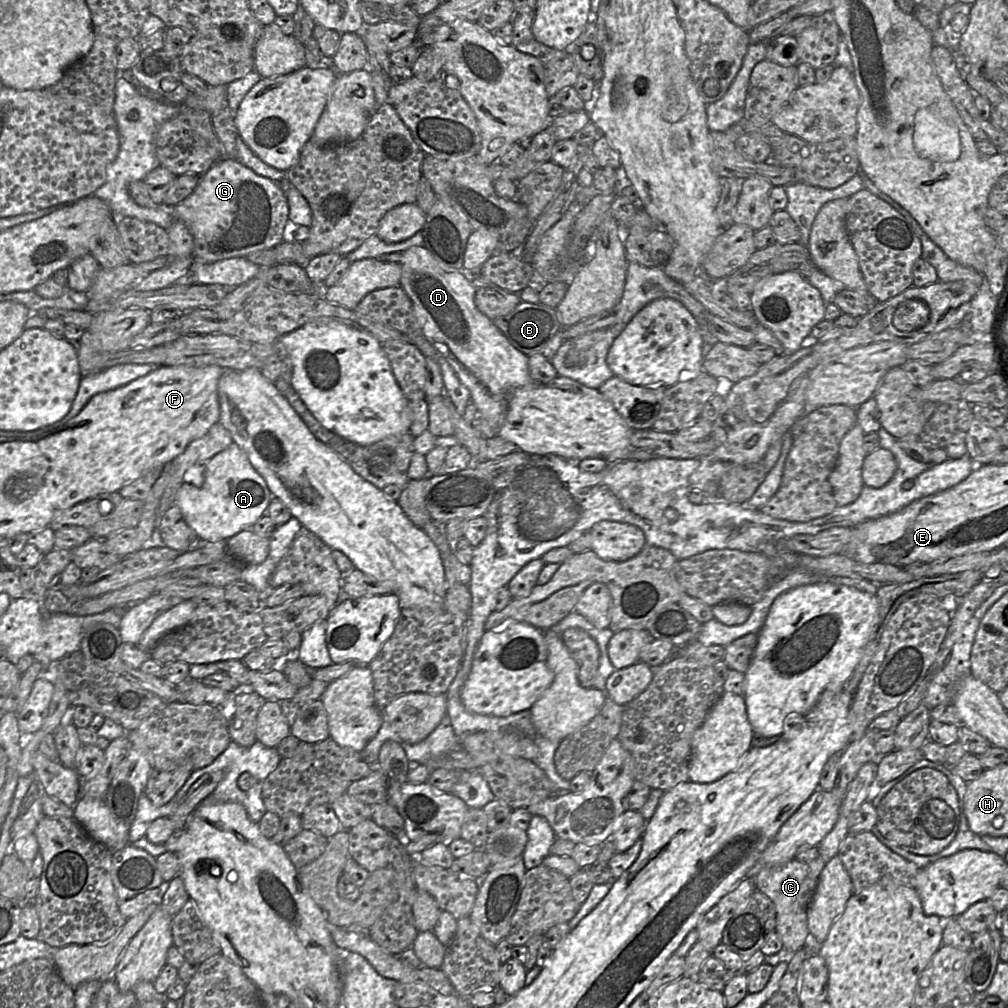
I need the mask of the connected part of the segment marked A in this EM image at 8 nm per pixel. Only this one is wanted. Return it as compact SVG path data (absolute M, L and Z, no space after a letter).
M233 442L227 449L219 452L204 463L202 469L197 466L196 473L201 485L186 482L178 490L175 504L181 509L185 521L197 533L200 539L209 541L229 540L243 530L252 529L252 526L267 513L267 508L273 498L263 476L252 466L246 452Z

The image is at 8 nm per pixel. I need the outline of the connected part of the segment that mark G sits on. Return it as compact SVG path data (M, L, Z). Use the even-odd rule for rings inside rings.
M223 157L200 176L194 191L170 208L174 220L183 222L194 239L194 261L211 263L234 257L245 257L251 252L270 249L284 241L288 224L287 195L280 184L256 174L235 158Z

